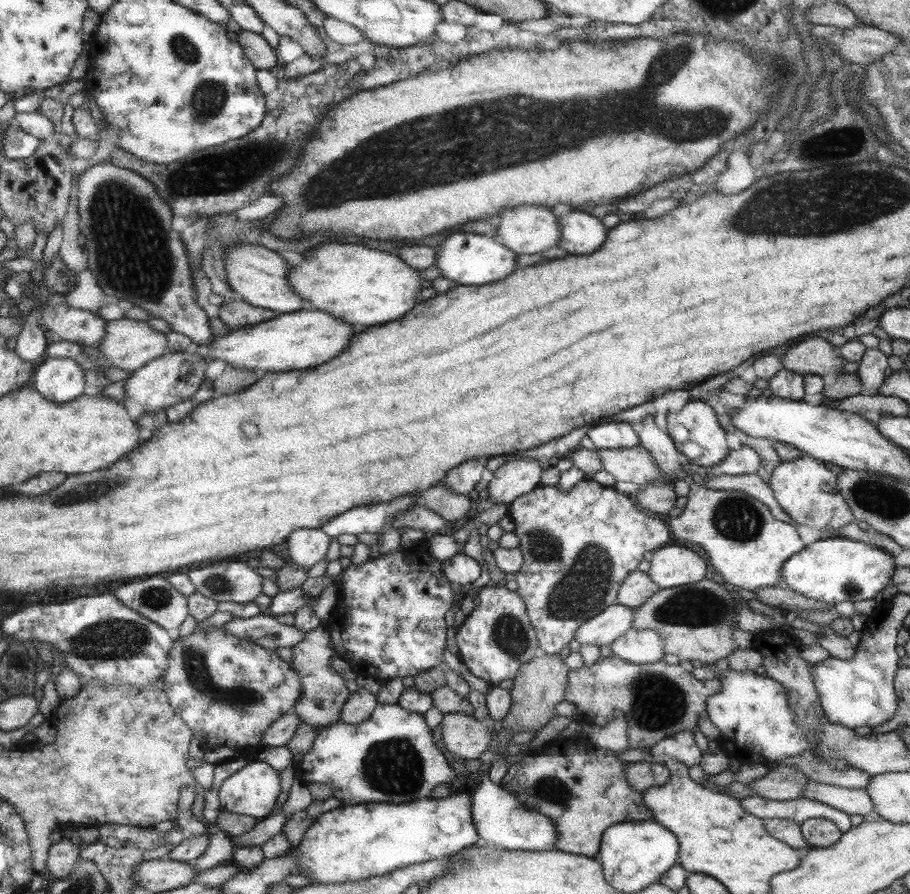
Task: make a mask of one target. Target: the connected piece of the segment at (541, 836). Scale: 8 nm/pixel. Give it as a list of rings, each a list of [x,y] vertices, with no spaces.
[[[483,776],[473,795],[471,795],[471,821],[477,836],[485,842],[493,842],[498,850],[523,850],[531,852],[555,850],[555,827],[549,817],[525,809],[511,792],[507,792]]]

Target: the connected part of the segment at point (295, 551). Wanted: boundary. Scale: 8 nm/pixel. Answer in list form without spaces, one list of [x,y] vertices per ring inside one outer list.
[[[299,528],[285,542],[291,562],[308,569],[325,557],[331,540],[317,528]]]

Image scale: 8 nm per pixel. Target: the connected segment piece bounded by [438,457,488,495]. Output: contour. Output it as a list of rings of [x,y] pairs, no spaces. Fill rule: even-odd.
[[[485,457],[466,460],[466,463],[451,468],[447,476],[438,484],[447,487],[451,494],[466,495],[474,489],[477,481],[482,477],[487,461]]]

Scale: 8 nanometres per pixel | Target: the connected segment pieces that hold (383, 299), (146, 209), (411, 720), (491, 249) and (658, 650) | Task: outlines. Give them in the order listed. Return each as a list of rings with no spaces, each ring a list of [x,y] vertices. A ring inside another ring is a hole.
[[[321,244],[305,256],[303,266],[287,272],[291,291],[299,293],[319,311],[335,312],[341,321],[351,320],[351,326],[367,328],[397,320],[417,302],[421,290],[417,269],[386,250],[369,250],[359,244]]]
[[[99,162],[83,170],[77,178],[79,235],[83,235],[83,252],[87,252],[87,266],[99,277],[99,285],[111,300],[127,300],[143,308],[155,318],[169,325],[169,330],[179,332],[195,344],[209,344],[211,329],[203,310],[191,300],[191,278],[181,239],[171,230],[171,208],[161,202],[153,186],[133,170],[115,166],[111,162]]]
[[[378,702],[366,721],[352,725],[339,720],[317,729],[309,752],[295,763],[296,775],[303,783],[327,784],[333,791],[333,797],[338,798],[343,805],[413,802],[431,796],[435,786],[449,784],[456,776],[431,738],[431,730],[427,728],[422,714],[406,711],[397,703]]]
[[[459,231],[437,244],[433,265],[437,266],[441,277],[452,280],[455,285],[483,286],[483,284],[488,285],[491,282],[503,280],[505,276],[510,276],[517,267],[515,266],[516,255],[490,234],[481,235]]]
[[[651,629],[625,630],[611,644],[612,655],[631,664],[651,664],[662,660],[663,641]]]

